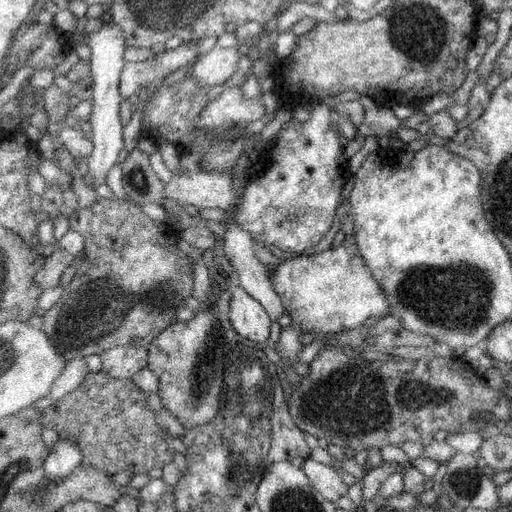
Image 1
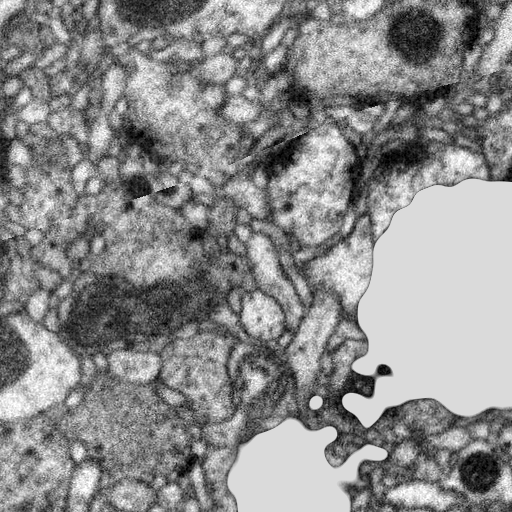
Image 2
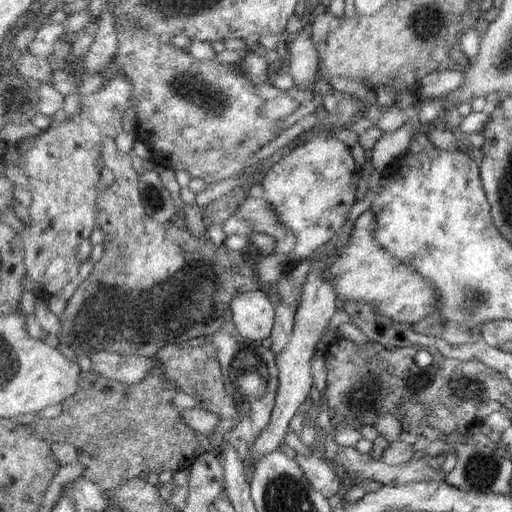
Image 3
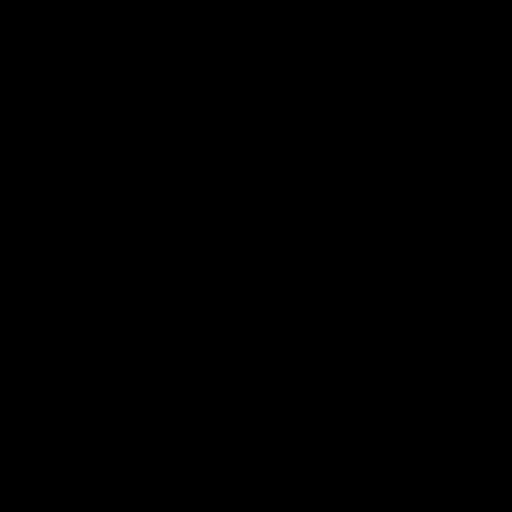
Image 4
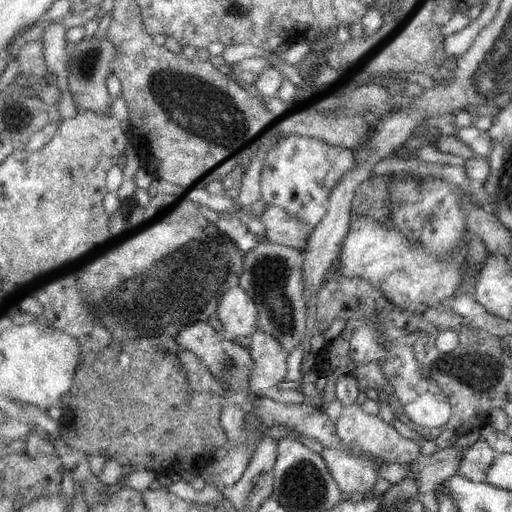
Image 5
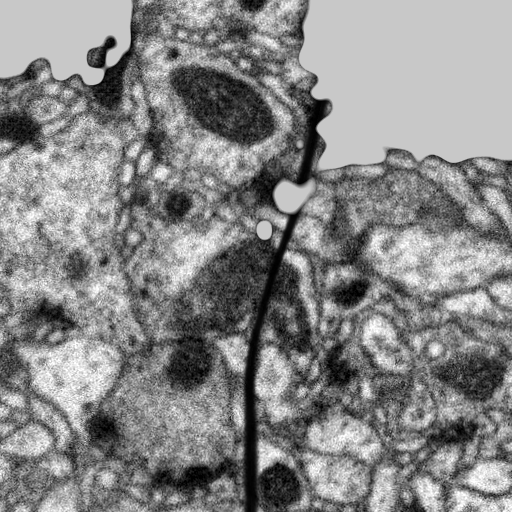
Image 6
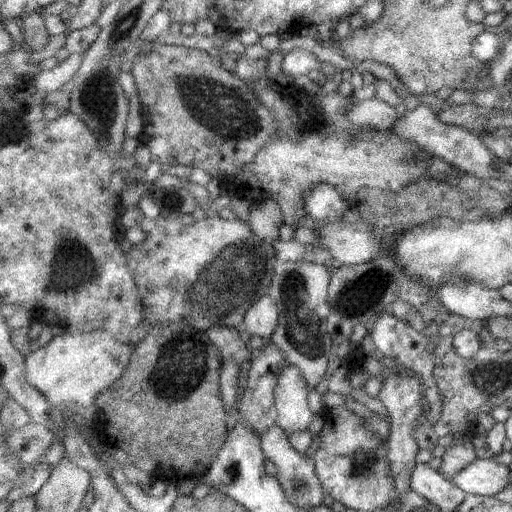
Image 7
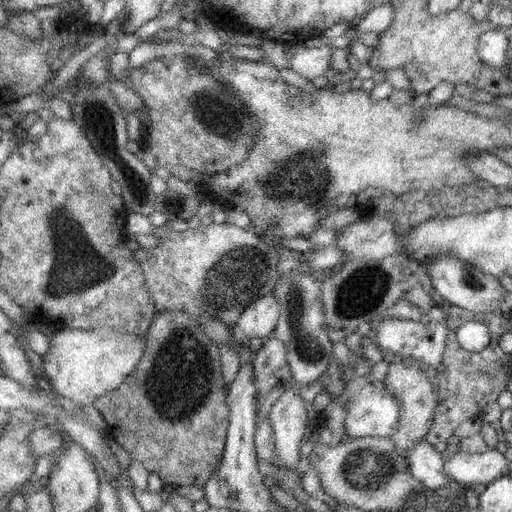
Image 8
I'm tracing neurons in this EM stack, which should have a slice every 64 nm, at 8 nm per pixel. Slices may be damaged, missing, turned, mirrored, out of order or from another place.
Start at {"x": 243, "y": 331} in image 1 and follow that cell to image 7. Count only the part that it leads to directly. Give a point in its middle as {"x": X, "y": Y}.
{"x": 263, "y": 319}

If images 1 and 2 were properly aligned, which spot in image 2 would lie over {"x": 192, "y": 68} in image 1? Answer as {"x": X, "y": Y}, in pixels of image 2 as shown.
{"x": 178, "y": 71}

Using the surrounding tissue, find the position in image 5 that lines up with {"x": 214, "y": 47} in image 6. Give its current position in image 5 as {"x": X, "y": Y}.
{"x": 197, "y": 56}

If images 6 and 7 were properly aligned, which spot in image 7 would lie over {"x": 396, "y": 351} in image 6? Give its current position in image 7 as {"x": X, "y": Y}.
{"x": 405, "y": 353}

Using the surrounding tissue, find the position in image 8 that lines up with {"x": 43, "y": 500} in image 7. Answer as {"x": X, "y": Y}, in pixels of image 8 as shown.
{"x": 50, "y": 499}

